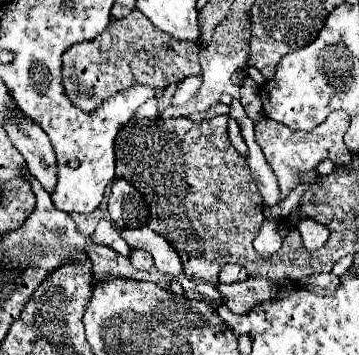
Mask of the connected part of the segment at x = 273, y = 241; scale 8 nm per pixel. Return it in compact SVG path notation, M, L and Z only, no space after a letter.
M266 218L266 220L264 220L262 230L260 230L258 236L254 238L254 248L256 248L256 252L272 254L272 252L278 252L278 250L280 250L280 246L282 246L282 236L278 236L276 226L278 226L278 222L276 222L274 218Z

